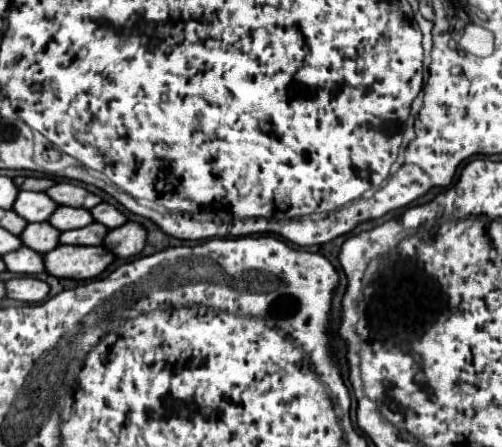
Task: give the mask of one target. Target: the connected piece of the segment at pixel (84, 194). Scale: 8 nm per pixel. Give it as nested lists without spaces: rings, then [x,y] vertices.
[[[62,181],[62,183],[56,183],[52,185],[48,191],[46,191],[58,205],[68,205],[68,207],[84,207],[84,209],[92,209],[96,207],[102,199],[94,193],[90,193],[88,189],[80,187],[80,185],[74,185],[70,181]]]

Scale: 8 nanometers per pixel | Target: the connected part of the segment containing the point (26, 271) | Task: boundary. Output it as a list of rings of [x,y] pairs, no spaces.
[[[20,247],[18,251],[6,253],[2,259],[8,271],[18,273],[18,275],[34,275],[34,273],[44,271],[44,255],[32,251],[30,247]]]

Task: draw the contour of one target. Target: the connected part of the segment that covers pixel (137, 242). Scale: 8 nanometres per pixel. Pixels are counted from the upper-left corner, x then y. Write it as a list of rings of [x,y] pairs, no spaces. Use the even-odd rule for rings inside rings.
[[[128,221],[122,227],[112,229],[106,235],[102,247],[106,247],[108,251],[112,251],[120,259],[134,257],[134,255],[138,255],[144,249],[146,235],[148,235],[148,231],[146,231],[146,227],[142,223]]]

